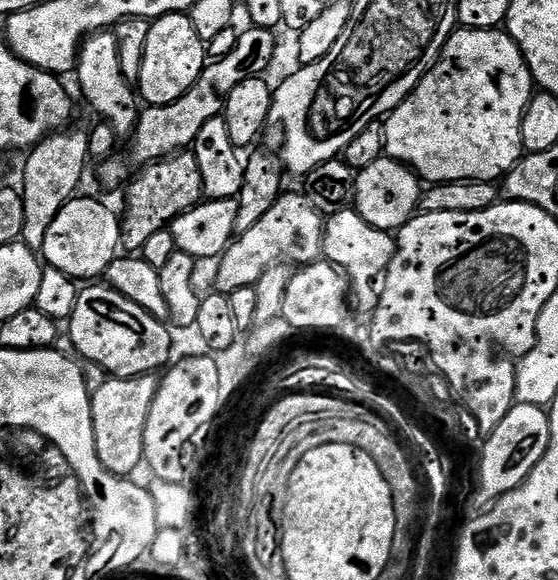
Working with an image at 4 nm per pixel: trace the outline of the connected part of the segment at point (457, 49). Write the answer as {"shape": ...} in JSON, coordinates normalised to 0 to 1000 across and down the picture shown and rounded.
{"shape":[[[817,48],[808,59],[805,76],[794,84],[794,97],[780,107],[780,117],[767,122],[763,133],[751,138],[731,172],[724,174],[720,183],[708,190],[706,197],[695,200],[690,209],[694,224],[692,269],[706,271],[722,284],[733,284],[753,307],[765,316],[792,316],[797,312],[878,312],[892,314],[909,303],[916,290],[941,269],[937,241],[934,240],[934,212],[937,210],[937,190],[948,184],[955,166],[955,141],[952,124],[944,110],[937,107],[934,88],[923,78],[923,69],[909,62],[900,48],[891,50],[833,50]]]}

